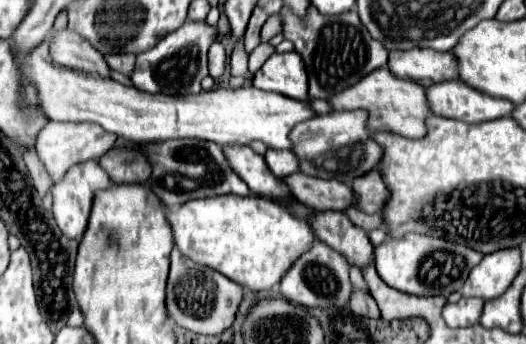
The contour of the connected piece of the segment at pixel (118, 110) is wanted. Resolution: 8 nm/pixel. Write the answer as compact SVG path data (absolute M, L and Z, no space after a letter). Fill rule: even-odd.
M44 41L38 45L32 55L24 57L20 61L24 67L24 75L32 79L32 83L38 89L40 103L52 121L88 121L104 127L106 131L114 133L122 141L132 141L132 143L148 143L148 141L166 141L166 139L184 139L184 137L196 137L196 139L206 139L220 143L222 147L226 145L250 145L252 141L262 141L268 149L286 149L292 151L292 141L290 141L290 131L296 123L302 123L306 119L316 117L314 109L310 103L296 101L290 97L284 97L280 93L268 93L260 91L254 87L240 87L240 89L212 89L212 91L200 91L196 95L164 95L164 93L146 93L136 87L122 85L114 79L80 71L80 69L70 69L62 67L52 61L48 53L48 43Z

